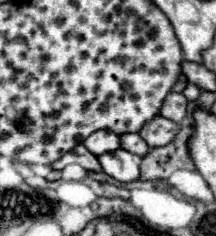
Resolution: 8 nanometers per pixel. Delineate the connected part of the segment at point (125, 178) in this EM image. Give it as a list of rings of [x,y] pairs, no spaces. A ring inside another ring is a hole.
[[[118,148],[106,154],[98,156],[100,166],[106,174],[110,174],[112,178],[116,178],[118,182],[132,182],[140,178],[140,158]]]

